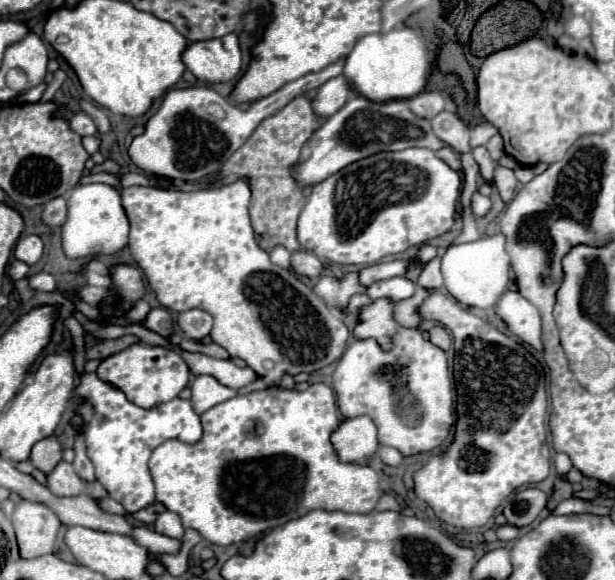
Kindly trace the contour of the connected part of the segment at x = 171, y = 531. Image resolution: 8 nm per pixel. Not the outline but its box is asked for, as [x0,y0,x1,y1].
[155,510,185,540]

